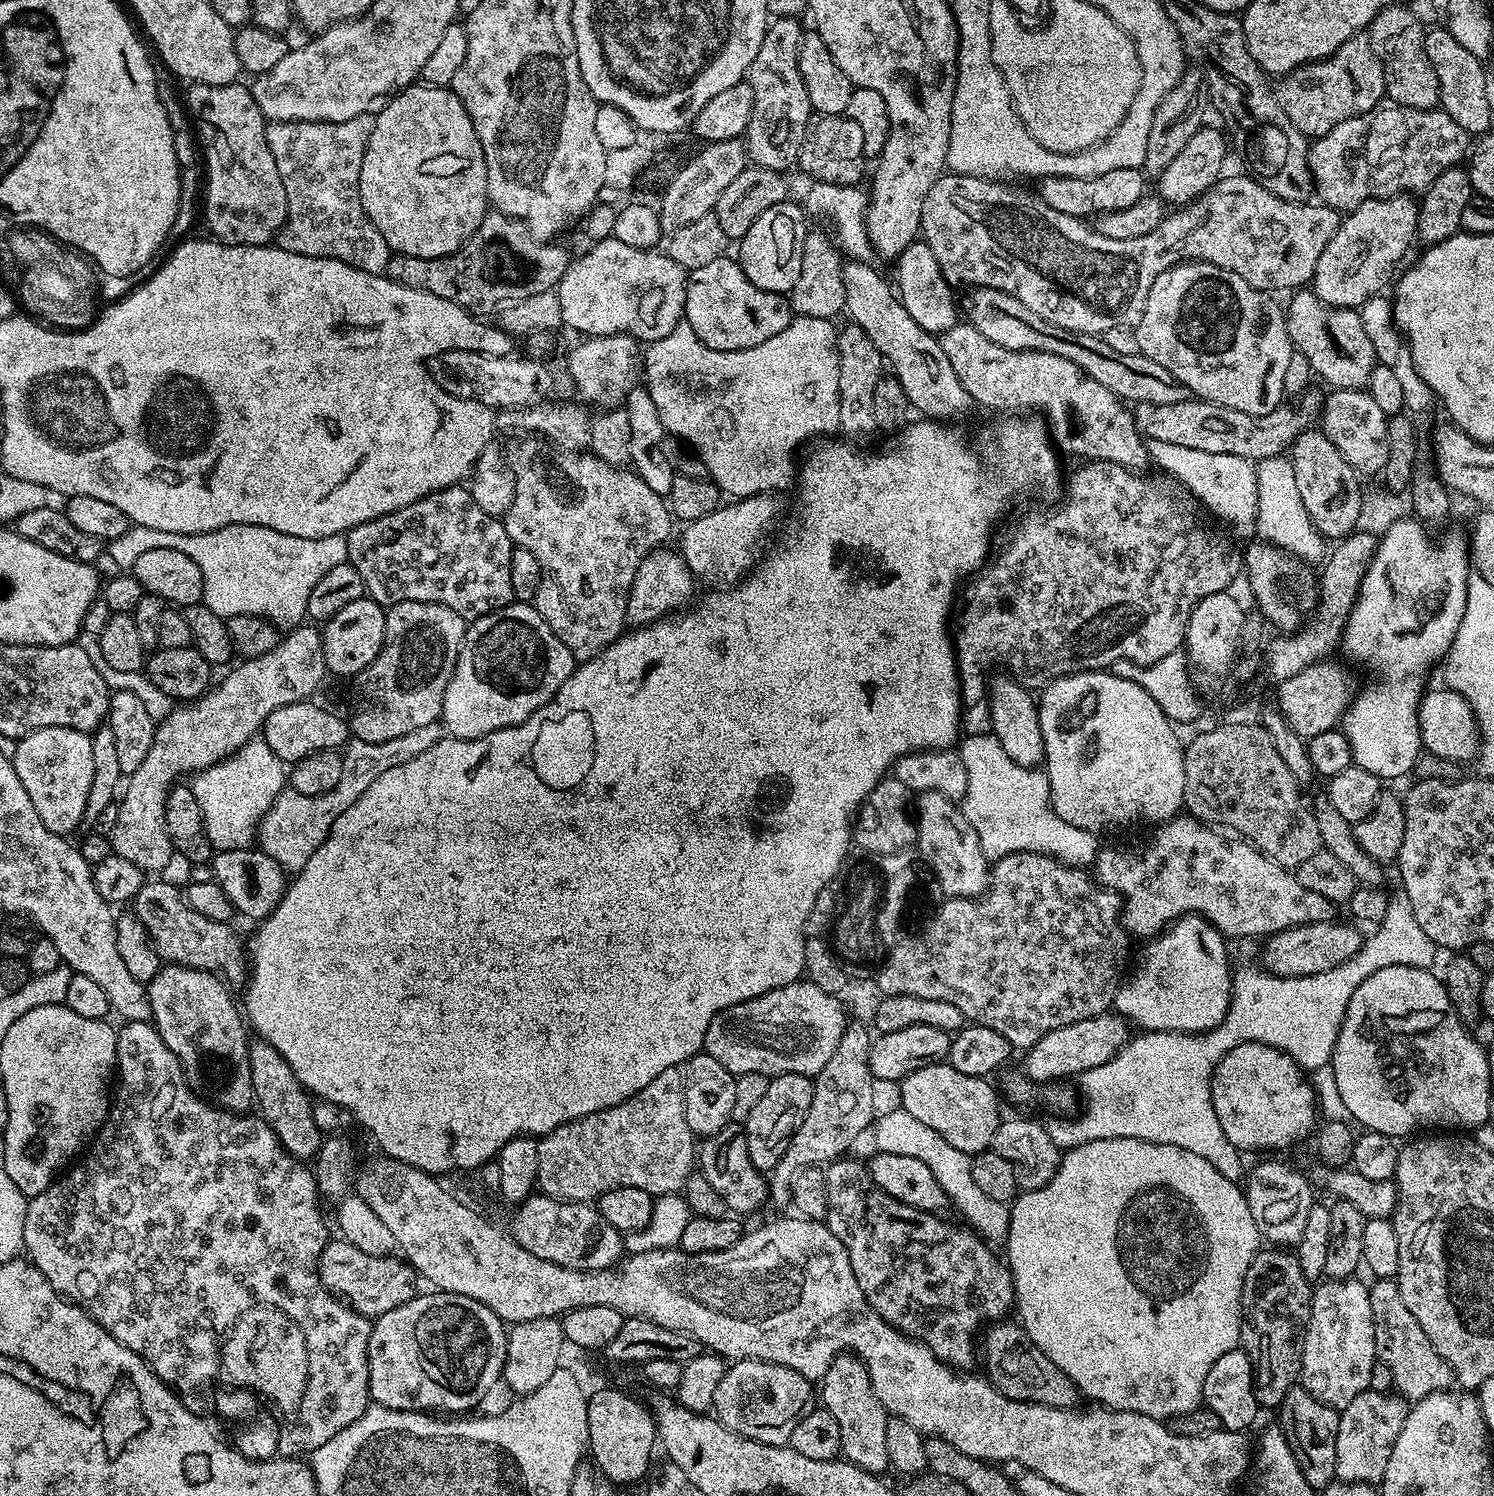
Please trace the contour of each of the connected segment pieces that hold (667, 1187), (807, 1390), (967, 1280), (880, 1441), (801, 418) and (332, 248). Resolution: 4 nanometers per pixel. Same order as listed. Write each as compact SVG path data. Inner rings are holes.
M667 1068L650 1082L650 1086L642 1086L640 1092L635 1092L626 1102L618 1102L618 1106L610 1106L606 1110L598 1110L594 1114L586 1114L574 1122L566 1122L558 1126L550 1134L539 1137L538 1140L538 1178L536 1183L539 1191L545 1196L552 1196L556 1200L571 1200L573 1202L596 1202L615 1188L634 1186L638 1190L646 1190L654 1198L679 1193L687 1184L689 1176L693 1175L694 1165L698 1160L698 1140L692 1135L690 1126L686 1126L686 1106L684 1105L684 1073L680 1068Z
M738 1360L725 1371L718 1390L714 1390L714 1415L739 1436L763 1444L787 1445L794 1426L817 1407L813 1381L781 1364L765 1360Z
M841 1158L833 1160L827 1165L824 1172L824 1181L826 1182L826 1194L828 1195L828 1214L826 1223L828 1229L836 1235L838 1242L848 1252L850 1258L850 1270L854 1270L854 1278L858 1278L858 1290L868 1299L868 1305L872 1307L883 1320L890 1326L894 1326L903 1336L911 1336L912 1339L920 1341L940 1359L943 1364L950 1364L957 1370L968 1370L972 1363L978 1360L978 1333L985 1326L993 1322L1000 1322L1005 1319L1008 1311L1013 1311L1014 1301L1016 1299L1016 1287L1012 1285L1012 1270L1003 1259L995 1256L993 1249L971 1227L963 1226L959 1228L956 1224L951 1224L948 1220L943 1220L943 1215L934 1212L923 1212L914 1206L906 1206L898 1202L898 1198L890 1198L886 1190L882 1190L872 1181L872 1175L868 1173L867 1167L863 1163L859 1164L856 1160Z
M836 1354L831 1360L832 1365L824 1372L824 1381L818 1384L818 1396L823 1407L838 1421L843 1459L866 1472L887 1473L890 1465L886 1454L886 1426L890 1413L880 1405L866 1366L855 1354Z
M796 316L782 334L774 334L774 338L762 342L762 346L719 352L703 344L692 327L682 322L670 330L666 338L647 345L642 368L646 376L648 372L646 387L658 410L658 418L662 418L664 431L667 435L679 436L690 446L721 493L743 498L772 494L777 491L775 488L788 488L791 484L793 487L798 476L798 460L792 455L800 444L827 437L839 429L838 328L834 325L832 320Z
M375 115L350 118L346 122L330 122L322 120L320 128L320 162L322 162L322 200L316 206L318 224L312 224L314 210L302 210L296 218L290 218L290 226L282 225L276 235L275 247L286 250L290 254L302 254L314 258L330 258L338 262L346 262L358 270L366 270L366 274L385 275L390 258L394 255L386 238L378 234L374 222L362 210L360 197L360 175L362 174L362 158L366 154L366 146L370 142L370 134L374 130Z

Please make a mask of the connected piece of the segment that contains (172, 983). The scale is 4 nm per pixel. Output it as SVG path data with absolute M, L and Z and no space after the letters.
M165 963L156 977L147 981L148 1011L162 1042L180 1060L193 1092L226 1112L244 1114L253 1107L255 1094L248 1053L250 1032L227 987L215 972Z

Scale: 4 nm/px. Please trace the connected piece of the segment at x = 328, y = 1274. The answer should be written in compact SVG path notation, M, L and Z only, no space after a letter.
M332 1238L322 1250L320 1261L316 1263L316 1273L328 1291L345 1301L349 1308L363 1316L375 1318L386 1314L386 1310L394 1310L394 1306L410 1302L418 1295L417 1273L407 1260L396 1258L392 1254L366 1254L366 1250L358 1250L358 1246L349 1240Z

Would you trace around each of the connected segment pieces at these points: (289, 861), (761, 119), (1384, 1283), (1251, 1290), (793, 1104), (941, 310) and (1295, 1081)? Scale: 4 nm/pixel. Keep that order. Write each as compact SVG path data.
M439 723L422 726L419 730L410 730L410 734L402 734L402 738L390 738L390 742L366 742L355 738L349 739L346 751L342 756L342 778L338 778L338 786L334 790L326 790L326 794L298 794L285 790L270 806L270 810L258 825L258 848L283 864L289 873L295 874L303 870L306 862L310 862L310 854L326 842L338 814L348 807L354 806L366 790L370 790L374 778L379 778L385 770L394 766L402 766L402 762L410 762L410 758L418 758L422 750L430 750L442 738Z
M778 16L769 23L766 34L762 38L762 46L758 46L758 54L754 54L754 62L748 67L746 73L746 83L754 90L754 110L750 114L750 122L748 123L748 131L746 133L747 159L751 161L755 167L769 168L781 174L787 173L787 168L795 169L800 158L800 147L802 146L802 138L804 131L808 125L808 120L813 116L812 107L810 106L810 94L806 94L806 82L802 82L802 70L800 69L800 43L806 31L805 25L800 25L801 21L795 16Z
M1373 1279L1368 1293L1374 1322L1376 1359L1390 1369L1395 1391L1405 1400L1415 1402L1435 1392L1451 1389L1454 1384L1452 1367L1441 1358L1438 1350L1434 1350L1430 1338L1426 1338L1426 1330L1418 1326L1414 1314L1406 1310L1406 1302L1402 1302L1395 1279Z
M1261 1250L1250 1262L1240 1295L1240 1348L1250 1358L1254 1394L1261 1409L1279 1409L1291 1388L1300 1379L1300 1349L1304 1346L1304 1329L1308 1327L1308 1315L1312 1309L1313 1285L1302 1274L1295 1255L1288 1250Z
M782 1074L771 1077L766 1086L766 1094L762 1094L754 1110L750 1110L747 1120L743 1121L746 1146L750 1150L750 1162L758 1171L771 1173L772 1168L786 1154L798 1126L802 1126L802 1118L806 1118L806 1110L810 1110L810 1102L814 1098L813 1077L802 1074Z
M917 238L913 244L906 246L902 254L894 261L896 280L894 291L899 296L902 306L906 306L910 318L922 326L922 330L939 334L950 330L958 322L958 300L952 297L953 285L942 274L942 266L938 266L938 258L934 258L934 250L925 244L923 239Z
M1243 1044L1242 1046L1234 1046L1234 1050L1230 1050L1219 1062L1216 1063L1215 1070L1212 1071L1212 1101L1214 1102L1214 1114L1218 1118L1218 1122L1222 1126L1222 1130L1226 1134L1226 1138L1230 1138L1230 1142L1235 1148L1240 1149L1241 1153L1248 1152L1264 1152L1260 1154L1268 1154L1271 1148L1288 1148L1291 1144L1296 1144L1308 1131L1315 1129L1318 1124L1316 1120L1316 1096L1312 1093L1312 1088L1308 1085L1305 1069L1295 1064L1288 1057L1286 1052L1278 1050L1274 1046L1266 1046L1265 1044Z

